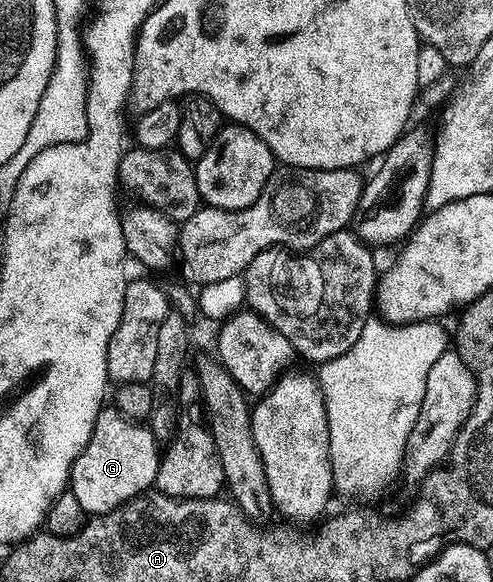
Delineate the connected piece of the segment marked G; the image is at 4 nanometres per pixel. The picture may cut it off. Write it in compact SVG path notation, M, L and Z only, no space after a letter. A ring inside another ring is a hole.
M112 405L100 410L90 441L72 466L70 489L84 512L89 516L111 516L126 501L143 496L143 491L155 484L158 473L162 451L159 446L156 448L156 443L158 439L152 434L151 426L128 419Z

